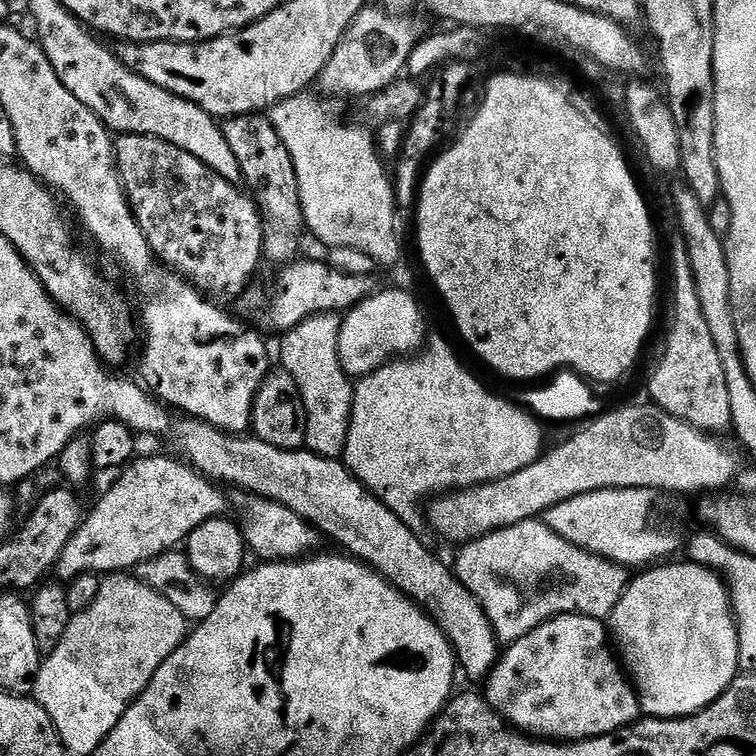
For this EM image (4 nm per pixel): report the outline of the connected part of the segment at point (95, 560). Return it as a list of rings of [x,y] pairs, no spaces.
[[[148,456],[145,460],[137,459],[119,473],[120,481],[97,502],[91,505],[79,530],[62,550],[60,561],[54,569],[61,581],[67,582],[80,576],[83,572],[97,574],[120,574],[125,570],[136,570],[139,564],[147,560],[163,557],[164,553],[179,549],[187,541],[190,533],[202,522],[224,516],[224,496],[217,485],[207,476],[200,475],[195,467],[187,463],[179,464],[168,456]]]

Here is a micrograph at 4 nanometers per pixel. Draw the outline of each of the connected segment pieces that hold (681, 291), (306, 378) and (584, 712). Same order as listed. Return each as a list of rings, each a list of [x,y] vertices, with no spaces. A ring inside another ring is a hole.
[[[676,242],[672,248],[672,325],[668,328],[668,341],[664,344],[664,357],[660,360],[660,365],[652,372],[652,381],[648,384],[648,392],[651,403],[660,408],[663,412],[669,412],[674,418],[684,420],[688,424],[693,424],[700,432],[709,434],[724,434],[724,432],[732,428],[732,418],[730,414],[730,393],[726,390],[726,374],[722,374],[722,361],[718,358],[718,346],[714,346],[714,337],[710,335],[710,330],[706,326],[706,317],[702,314],[702,302],[698,302],[698,286],[694,286],[694,274],[690,266],[690,258],[688,251],[683,242]]]
[[[337,313],[315,314],[297,327],[283,335],[280,350],[281,367],[294,374],[294,382],[298,382],[298,390],[302,394],[302,402],[306,410],[306,442],[304,448],[318,454],[322,458],[339,460],[346,450],[346,438],[350,434],[352,422],[353,381],[344,372],[341,359],[338,358],[338,335],[341,334],[342,318]]]
[[[556,616],[550,622],[530,630],[530,634],[526,634],[526,638],[518,638],[518,642],[507,645],[501,651],[500,659],[496,661],[496,665],[492,667],[492,673],[488,675],[482,692],[483,695],[487,696],[492,709],[499,716],[504,717],[513,728],[533,738],[543,738],[546,740],[581,740],[582,738],[590,738],[598,734],[610,734],[610,730],[625,728],[628,724],[634,723],[635,720],[641,719],[642,716],[640,698],[637,696],[631,679],[626,675],[625,669],[622,667],[621,661],[610,643],[610,632],[606,627],[605,621],[595,620],[589,616]]]

